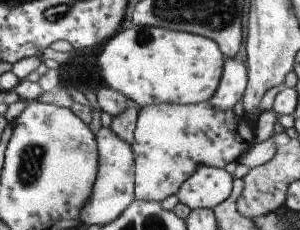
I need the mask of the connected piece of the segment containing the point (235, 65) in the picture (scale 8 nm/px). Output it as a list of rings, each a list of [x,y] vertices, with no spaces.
[[[224,57],[218,86],[214,94],[207,100],[208,104],[212,108],[220,108],[220,110],[232,108],[242,98],[246,81],[247,70],[242,62]]]

